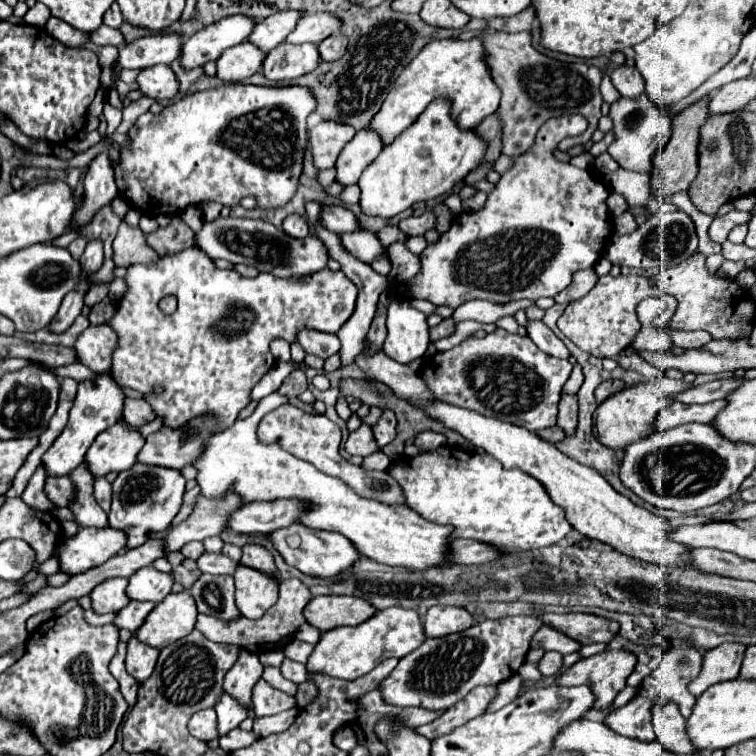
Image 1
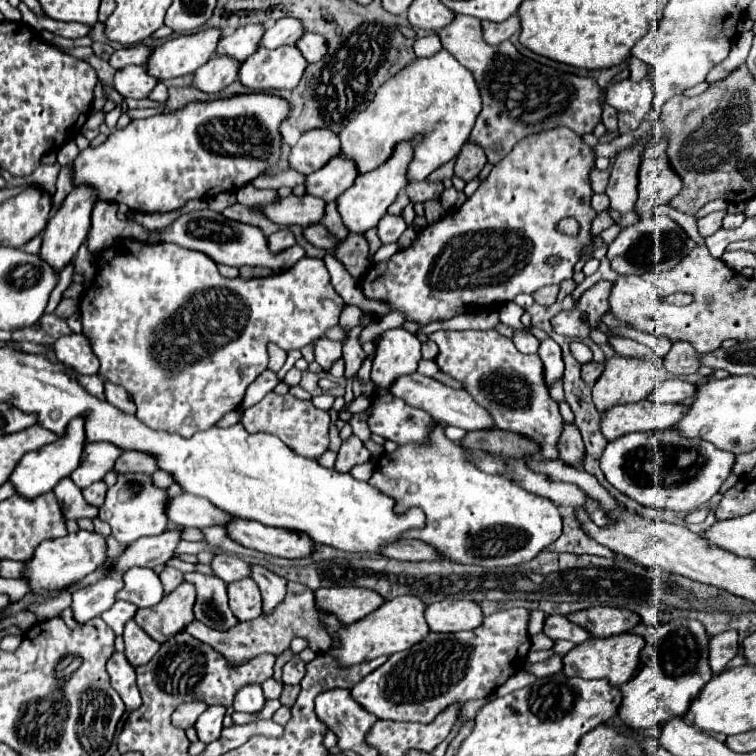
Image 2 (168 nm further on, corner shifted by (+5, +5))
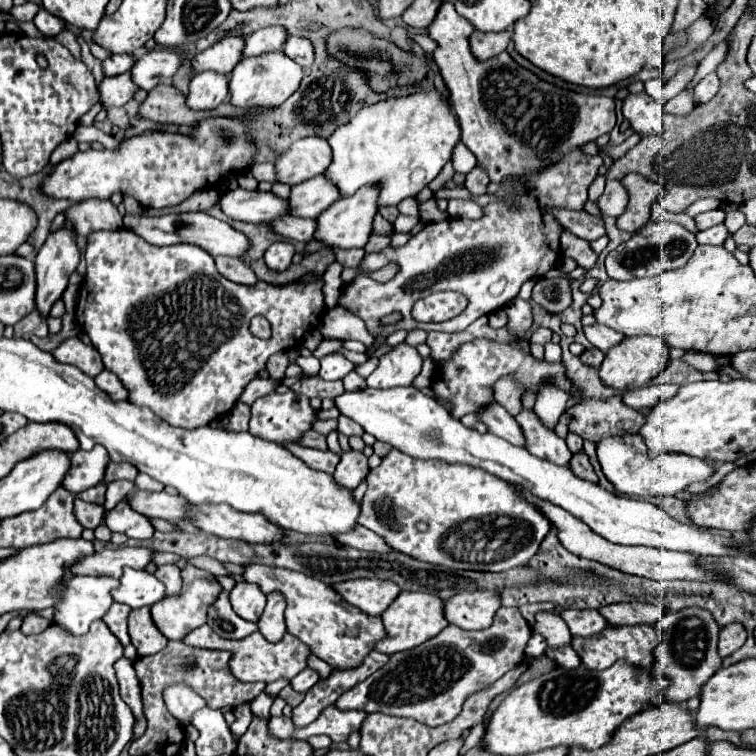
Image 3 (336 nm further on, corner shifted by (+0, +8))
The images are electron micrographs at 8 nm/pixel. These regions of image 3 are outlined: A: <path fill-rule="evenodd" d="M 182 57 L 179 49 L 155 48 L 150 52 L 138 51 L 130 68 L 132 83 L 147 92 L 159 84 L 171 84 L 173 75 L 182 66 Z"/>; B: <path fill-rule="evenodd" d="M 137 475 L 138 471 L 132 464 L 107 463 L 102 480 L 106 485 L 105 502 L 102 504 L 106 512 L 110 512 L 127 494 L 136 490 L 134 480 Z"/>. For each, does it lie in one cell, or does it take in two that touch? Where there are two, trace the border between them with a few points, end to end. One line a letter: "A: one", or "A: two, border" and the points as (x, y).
A: one
B: two, border (133, 481), (131, 479), (116, 479), (106, 485)

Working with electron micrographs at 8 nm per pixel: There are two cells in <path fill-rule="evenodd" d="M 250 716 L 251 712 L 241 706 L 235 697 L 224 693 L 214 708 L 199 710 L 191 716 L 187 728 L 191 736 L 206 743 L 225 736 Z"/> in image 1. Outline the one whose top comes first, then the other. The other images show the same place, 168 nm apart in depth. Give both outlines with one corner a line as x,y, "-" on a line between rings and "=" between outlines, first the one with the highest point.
227,693
222,694
214,709
217,713
218,736
220,737
237,728
245,718
252,716
247,708
241,706
235,697
=
206,708
191,716
187,724
191,736
199,741
208,742
218,739
217,713
214,708

